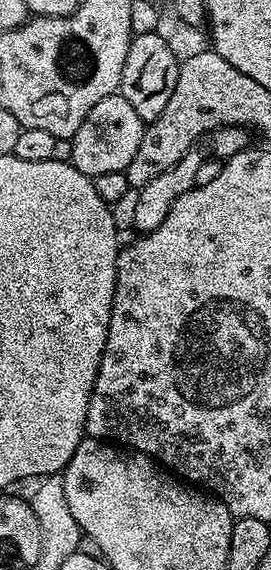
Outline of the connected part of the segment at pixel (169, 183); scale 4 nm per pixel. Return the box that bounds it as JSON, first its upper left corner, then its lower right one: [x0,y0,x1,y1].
[132,125,250,235]

